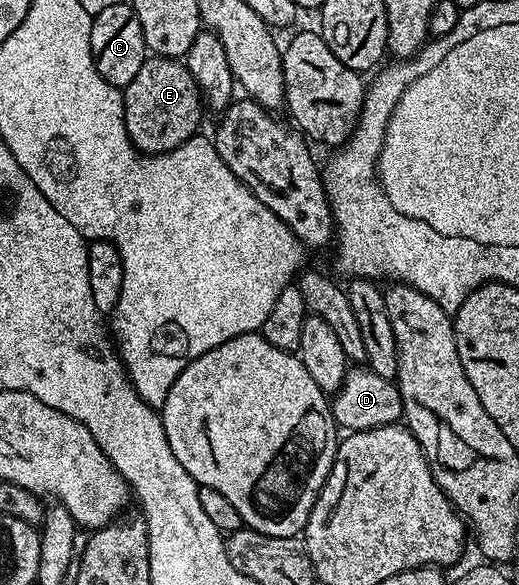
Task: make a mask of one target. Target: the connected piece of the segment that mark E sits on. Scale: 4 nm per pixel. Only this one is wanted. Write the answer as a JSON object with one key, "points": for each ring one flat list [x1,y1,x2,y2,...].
{"points":[[150,55,139,66,139,74,123,90,125,125,133,147,142,154,175,150,198,135,201,124,201,89,180,59]]}

